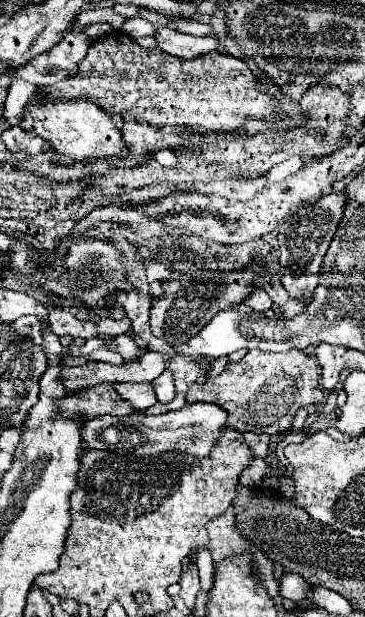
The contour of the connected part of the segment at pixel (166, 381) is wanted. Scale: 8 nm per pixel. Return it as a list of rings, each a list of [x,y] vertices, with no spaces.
[[[165,370],[161,376],[157,376],[153,382],[151,382],[155,394],[157,394],[157,400],[167,404],[175,398],[175,386],[173,386],[173,376],[169,370]]]

